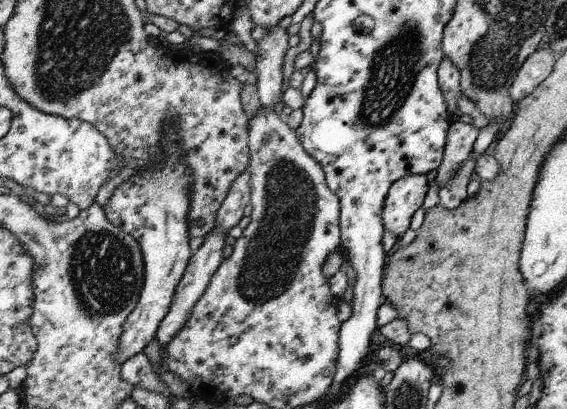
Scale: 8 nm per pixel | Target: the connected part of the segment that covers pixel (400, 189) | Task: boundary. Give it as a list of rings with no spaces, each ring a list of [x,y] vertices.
[[[426,174],[408,175],[392,183],[382,211],[384,231],[400,237],[411,227],[412,216],[424,207],[422,203],[429,185]]]

